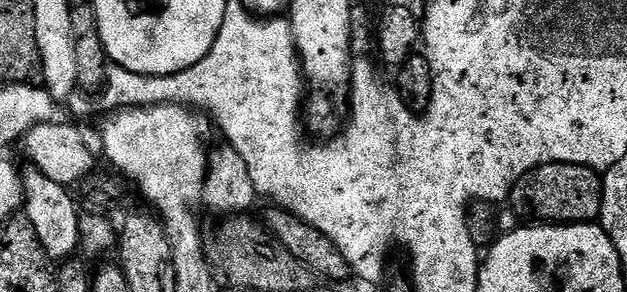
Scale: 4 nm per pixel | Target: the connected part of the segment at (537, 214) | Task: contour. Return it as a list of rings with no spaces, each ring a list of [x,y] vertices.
[[[550,163],[540,165],[518,179],[510,194],[510,202],[513,211],[528,220],[525,222],[578,225],[599,218],[603,194],[604,183],[597,170],[570,163]]]

